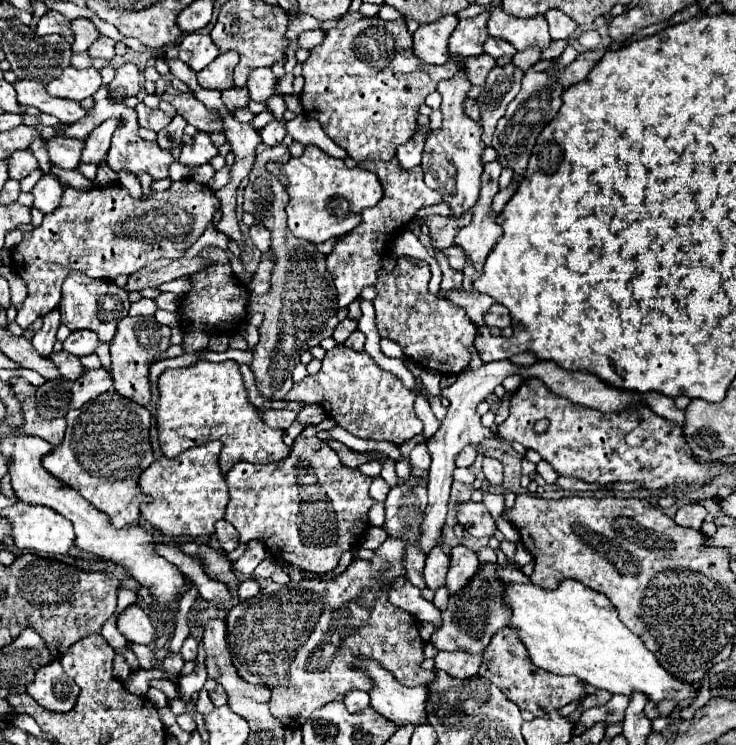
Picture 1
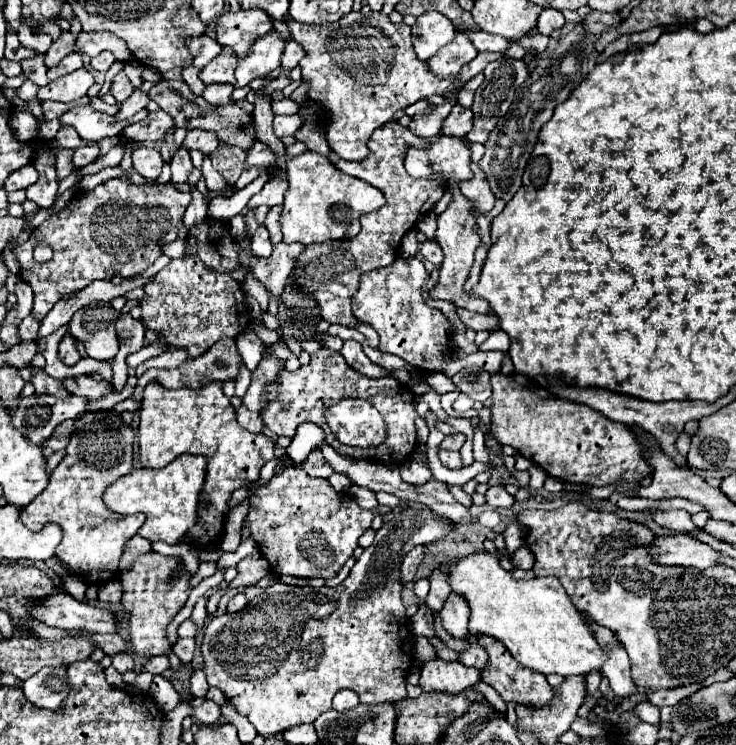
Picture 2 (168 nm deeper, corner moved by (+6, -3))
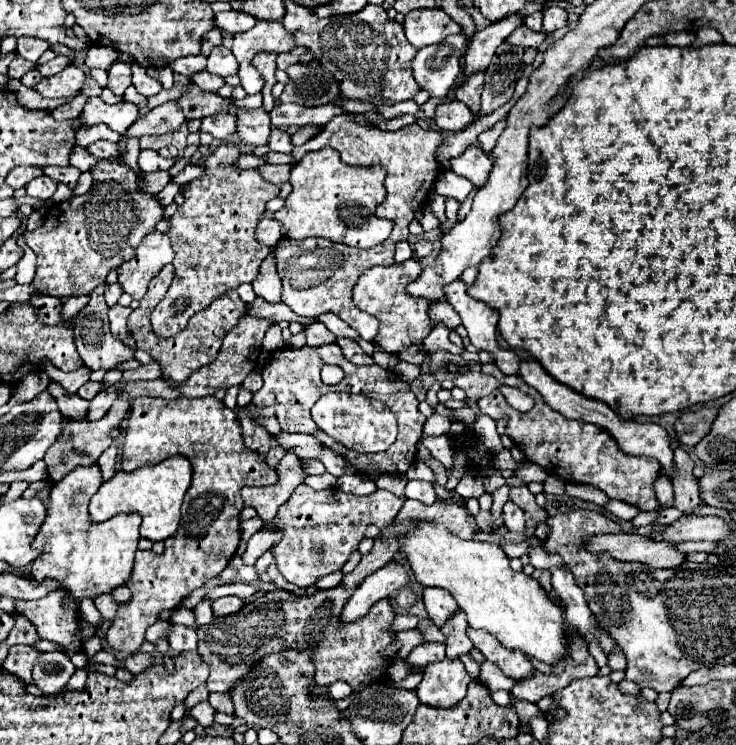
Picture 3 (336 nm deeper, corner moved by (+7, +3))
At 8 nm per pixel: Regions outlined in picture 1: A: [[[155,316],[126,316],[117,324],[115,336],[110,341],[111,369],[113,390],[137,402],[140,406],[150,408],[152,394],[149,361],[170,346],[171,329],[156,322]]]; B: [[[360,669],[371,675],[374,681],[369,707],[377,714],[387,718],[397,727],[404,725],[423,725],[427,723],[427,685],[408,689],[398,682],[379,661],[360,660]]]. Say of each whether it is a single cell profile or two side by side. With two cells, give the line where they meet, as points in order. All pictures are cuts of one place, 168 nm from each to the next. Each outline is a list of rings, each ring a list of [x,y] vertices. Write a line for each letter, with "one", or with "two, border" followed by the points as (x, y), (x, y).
A: one
B: one

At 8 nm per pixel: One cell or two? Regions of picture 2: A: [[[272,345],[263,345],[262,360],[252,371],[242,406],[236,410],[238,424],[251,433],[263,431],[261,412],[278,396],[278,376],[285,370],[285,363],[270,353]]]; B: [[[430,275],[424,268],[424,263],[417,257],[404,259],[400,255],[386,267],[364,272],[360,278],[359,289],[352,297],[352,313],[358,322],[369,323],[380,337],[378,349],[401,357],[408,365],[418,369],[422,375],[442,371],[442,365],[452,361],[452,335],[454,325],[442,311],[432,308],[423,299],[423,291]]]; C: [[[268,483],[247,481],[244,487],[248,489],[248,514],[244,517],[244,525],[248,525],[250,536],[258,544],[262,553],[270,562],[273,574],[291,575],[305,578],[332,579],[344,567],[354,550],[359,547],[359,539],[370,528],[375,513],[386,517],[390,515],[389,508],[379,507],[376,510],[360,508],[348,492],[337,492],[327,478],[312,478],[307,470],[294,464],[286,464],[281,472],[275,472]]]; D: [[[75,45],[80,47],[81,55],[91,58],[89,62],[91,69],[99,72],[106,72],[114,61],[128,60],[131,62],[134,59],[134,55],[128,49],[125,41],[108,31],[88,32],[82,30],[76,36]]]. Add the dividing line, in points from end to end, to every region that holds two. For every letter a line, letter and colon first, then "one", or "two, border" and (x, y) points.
A: one
B: one
C: one
D: two, border (90, 57), (101, 50), (108, 50), (117, 59)

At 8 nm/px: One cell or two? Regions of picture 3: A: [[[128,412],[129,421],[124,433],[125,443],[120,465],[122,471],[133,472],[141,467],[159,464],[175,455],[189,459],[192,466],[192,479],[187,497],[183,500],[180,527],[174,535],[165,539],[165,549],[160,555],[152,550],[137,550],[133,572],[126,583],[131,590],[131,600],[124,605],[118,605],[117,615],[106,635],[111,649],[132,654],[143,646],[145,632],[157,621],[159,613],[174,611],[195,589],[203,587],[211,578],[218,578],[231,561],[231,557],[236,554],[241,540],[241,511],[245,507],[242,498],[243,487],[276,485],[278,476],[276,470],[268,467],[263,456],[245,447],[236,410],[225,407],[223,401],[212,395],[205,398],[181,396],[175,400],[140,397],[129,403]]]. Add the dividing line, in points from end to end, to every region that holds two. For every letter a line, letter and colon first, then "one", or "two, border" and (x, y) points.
A: one

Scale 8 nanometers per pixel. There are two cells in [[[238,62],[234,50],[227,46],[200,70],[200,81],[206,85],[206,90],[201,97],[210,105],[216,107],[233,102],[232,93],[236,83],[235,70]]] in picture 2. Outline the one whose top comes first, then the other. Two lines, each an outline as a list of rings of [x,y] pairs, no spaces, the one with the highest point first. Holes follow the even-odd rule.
[[[223,47],[214,60],[200,70],[199,78],[204,85],[230,84],[235,85],[235,70],[239,59],[232,48]]]
[[[215,84],[206,86],[206,90],[201,97],[206,99],[210,105],[222,106],[233,102],[232,93],[235,85],[230,84]]]

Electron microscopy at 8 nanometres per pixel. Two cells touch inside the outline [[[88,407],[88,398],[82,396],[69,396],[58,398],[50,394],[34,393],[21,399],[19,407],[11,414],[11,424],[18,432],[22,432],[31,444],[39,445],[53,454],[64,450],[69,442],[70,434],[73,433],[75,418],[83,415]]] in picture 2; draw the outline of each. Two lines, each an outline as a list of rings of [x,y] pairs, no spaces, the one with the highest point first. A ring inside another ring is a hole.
[[[34,393],[21,399],[11,414],[11,424],[22,432],[31,444],[42,446],[52,436],[57,425],[78,418],[86,412],[88,398],[69,396],[58,398],[50,394]]]
[[[70,419],[57,425],[52,436],[45,439],[41,447],[51,454],[64,450],[68,445],[70,434],[73,433],[74,424],[76,424],[75,420]]]

